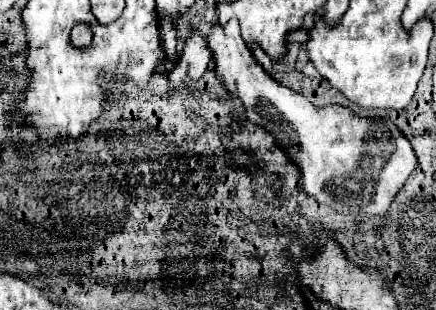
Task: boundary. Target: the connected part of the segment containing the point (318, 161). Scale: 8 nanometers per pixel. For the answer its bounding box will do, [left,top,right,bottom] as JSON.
[208,19,418,215]

